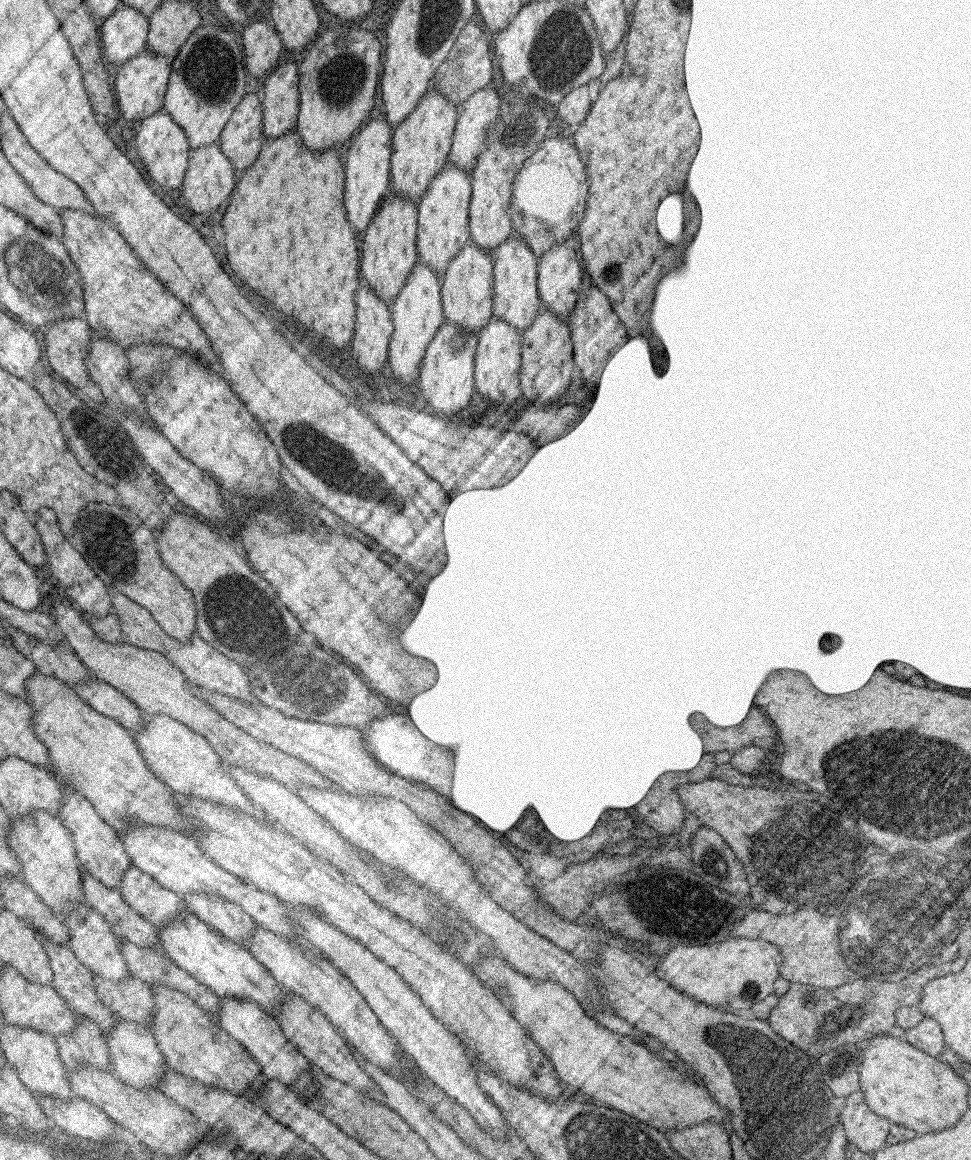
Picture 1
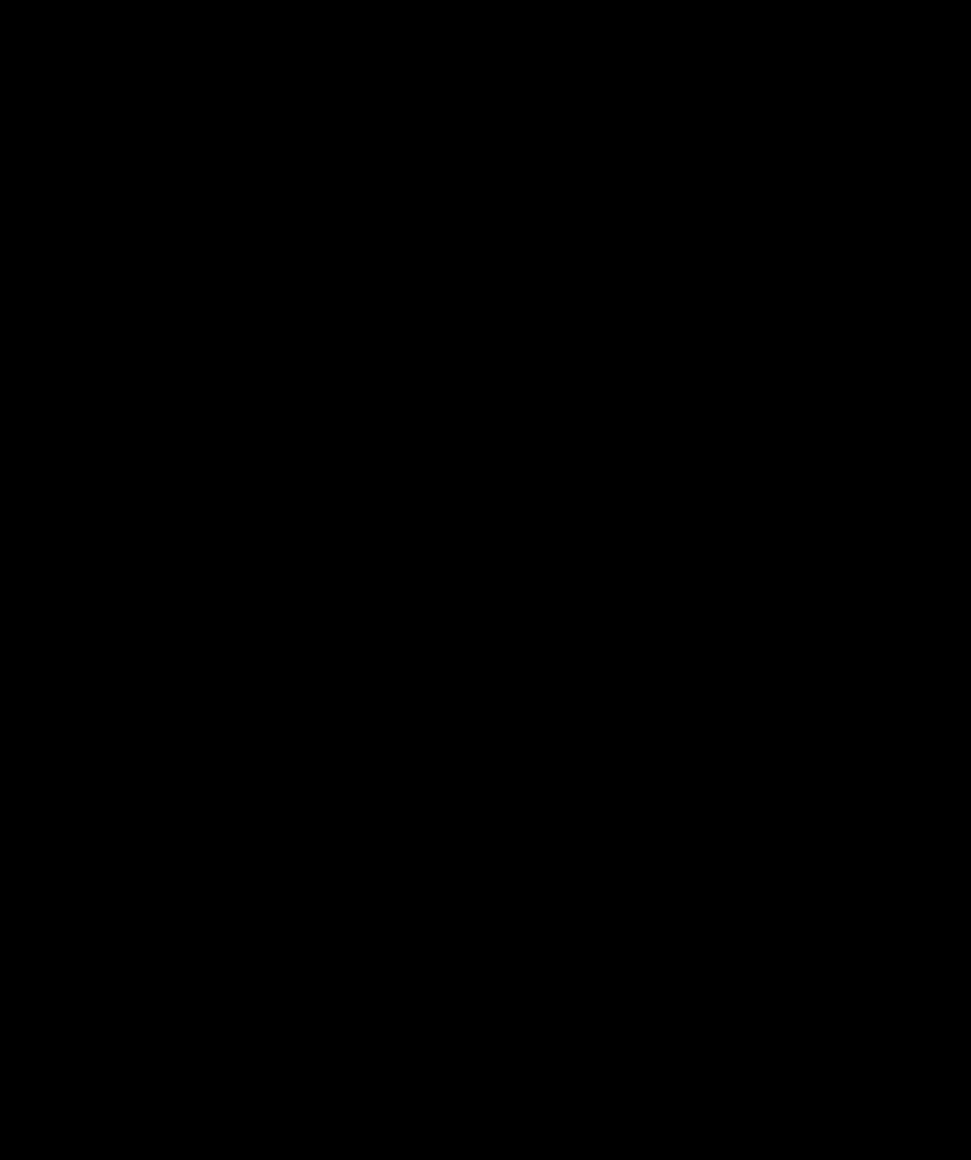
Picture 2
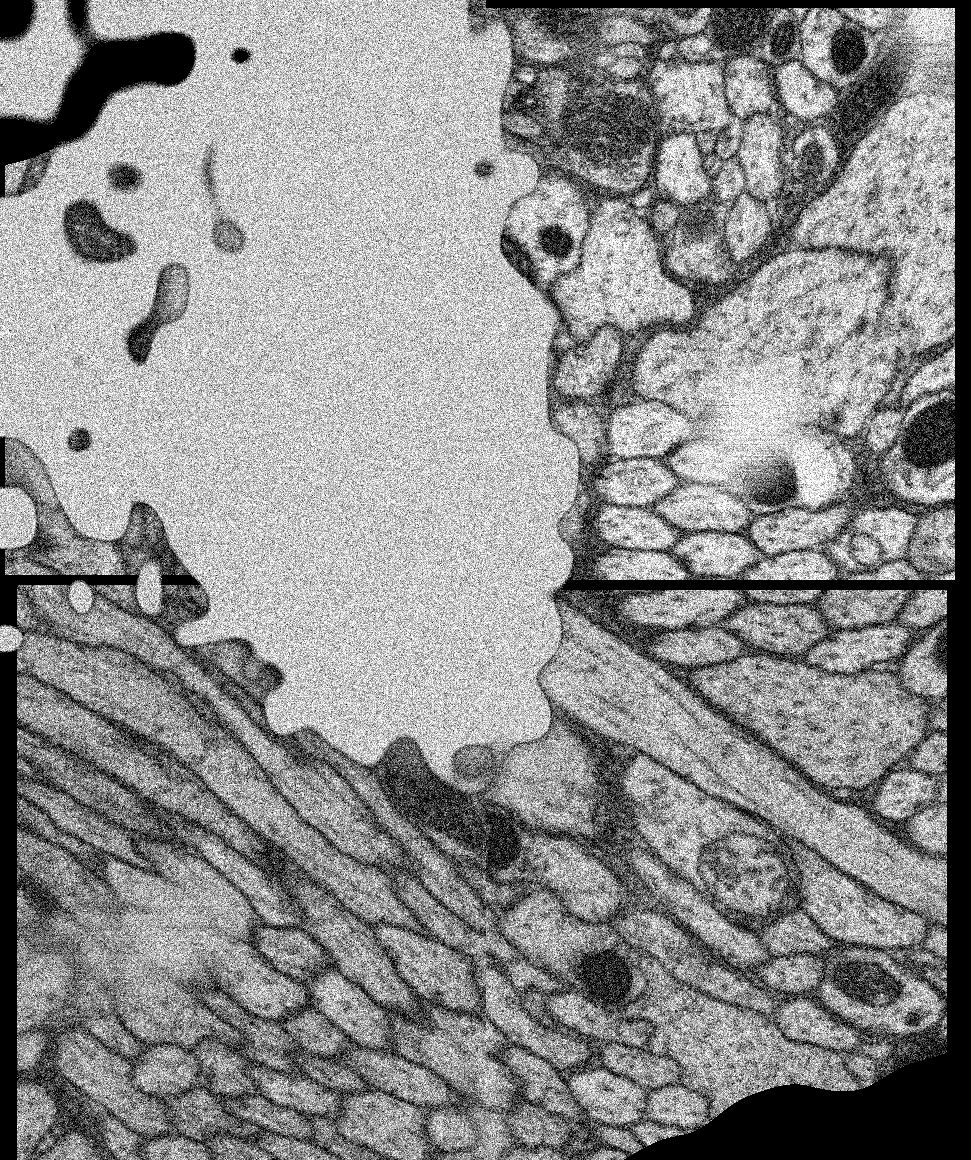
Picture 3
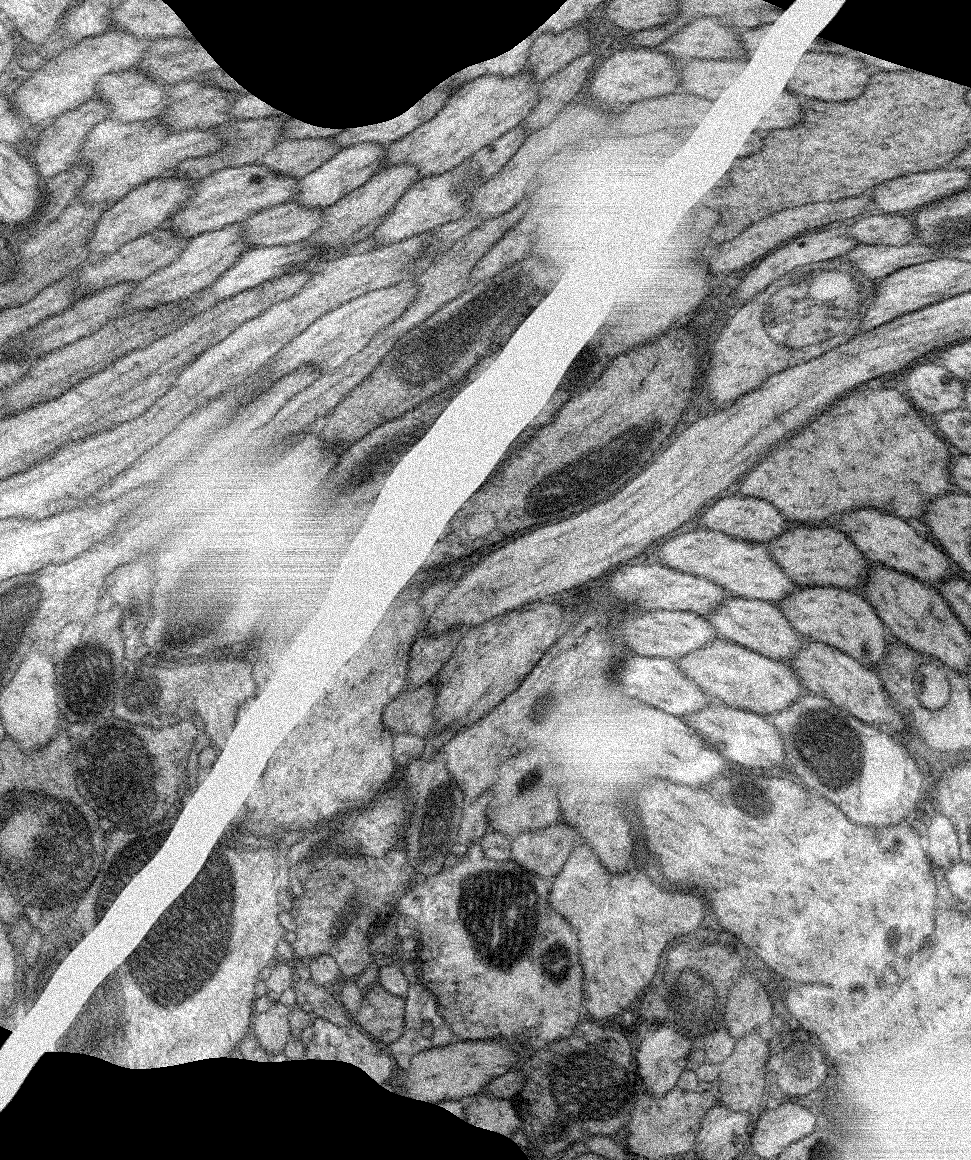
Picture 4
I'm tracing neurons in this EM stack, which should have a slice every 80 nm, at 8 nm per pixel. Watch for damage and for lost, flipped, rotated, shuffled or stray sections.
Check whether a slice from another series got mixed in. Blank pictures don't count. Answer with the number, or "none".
none

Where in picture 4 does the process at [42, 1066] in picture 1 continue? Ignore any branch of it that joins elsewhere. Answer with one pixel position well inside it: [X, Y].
[146, 13]

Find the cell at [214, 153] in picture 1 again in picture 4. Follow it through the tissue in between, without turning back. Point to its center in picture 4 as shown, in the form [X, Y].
[929, 386]

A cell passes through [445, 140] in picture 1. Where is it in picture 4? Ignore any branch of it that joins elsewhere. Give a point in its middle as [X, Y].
[922, 616]

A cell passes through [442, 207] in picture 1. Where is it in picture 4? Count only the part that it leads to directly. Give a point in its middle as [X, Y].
[848, 620]

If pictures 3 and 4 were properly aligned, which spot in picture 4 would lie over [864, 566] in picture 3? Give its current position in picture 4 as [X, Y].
[926, 663]

